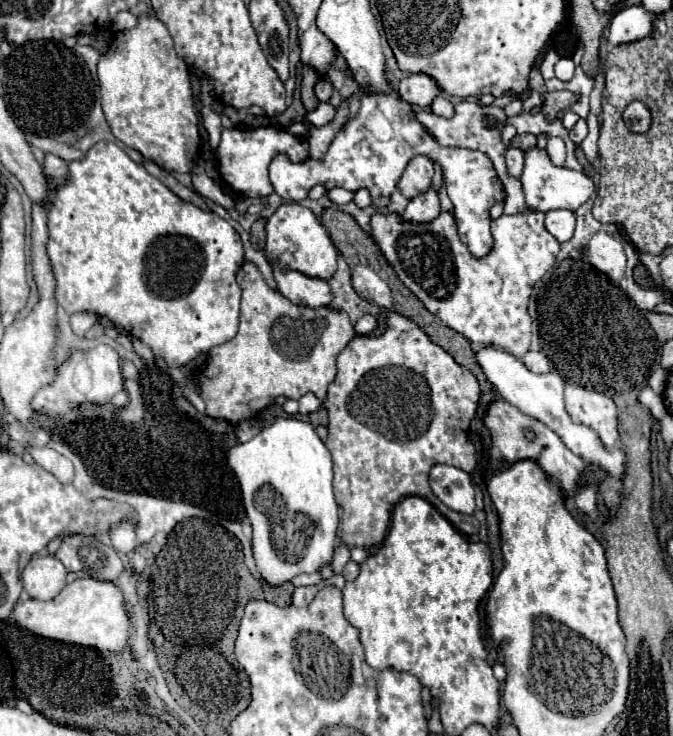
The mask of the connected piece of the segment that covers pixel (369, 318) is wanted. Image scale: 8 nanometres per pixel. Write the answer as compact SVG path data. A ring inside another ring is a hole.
M364 315L358 323L356 323L356 333L360 333L360 335L366 335L366 333L372 333L374 329L376 329L376 325L378 325L378 321L376 321L376 317L374 315Z

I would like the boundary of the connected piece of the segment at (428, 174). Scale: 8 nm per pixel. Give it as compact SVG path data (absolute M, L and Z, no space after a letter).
M418 155L416 159L412 159L412 163L408 163L408 167L398 183L398 189L402 191L402 195L406 199L414 199L416 195L422 195L430 189L432 177L434 177L432 161Z

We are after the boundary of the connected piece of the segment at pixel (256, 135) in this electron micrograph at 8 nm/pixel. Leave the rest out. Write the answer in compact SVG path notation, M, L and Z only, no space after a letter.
M258 127L258 129L224 129L222 141L218 147L220 175L222 179L244 197L268 197L274 193L272 183L268 179L268 165L276 155L286 155L290 161L304 161L308 157L308 141L304 137L296 137L280 127Z

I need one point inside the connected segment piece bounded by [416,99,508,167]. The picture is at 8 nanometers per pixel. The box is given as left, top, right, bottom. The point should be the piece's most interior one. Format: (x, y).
(474, 126)

